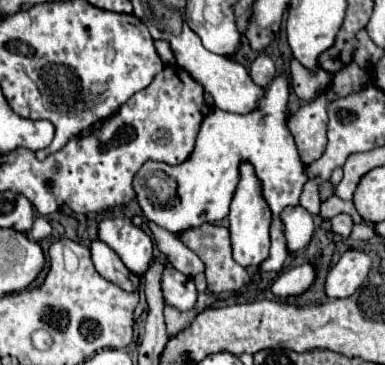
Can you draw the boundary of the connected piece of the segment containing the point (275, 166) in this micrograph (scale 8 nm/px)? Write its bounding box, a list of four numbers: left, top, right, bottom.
[134,74,308,272]

